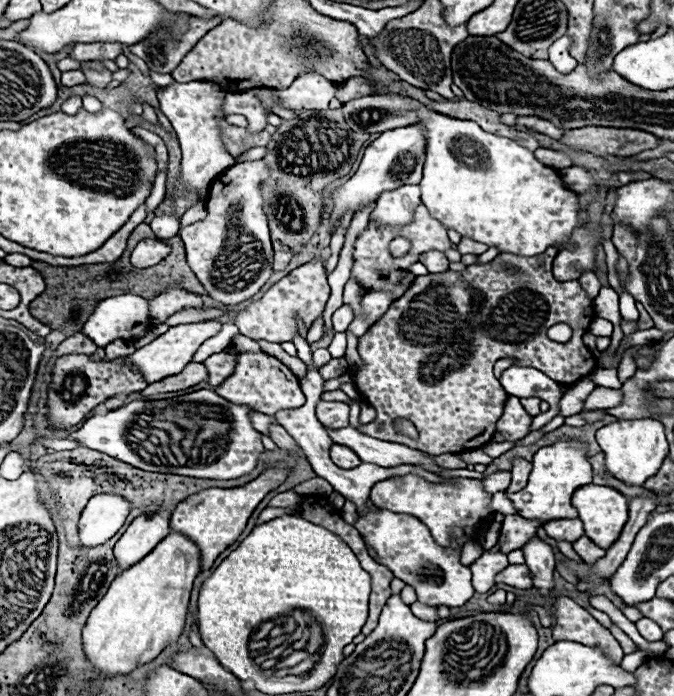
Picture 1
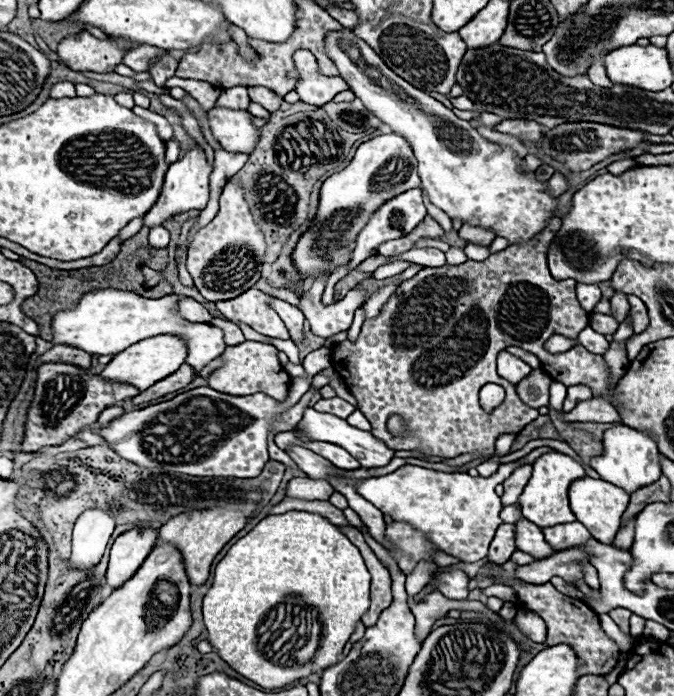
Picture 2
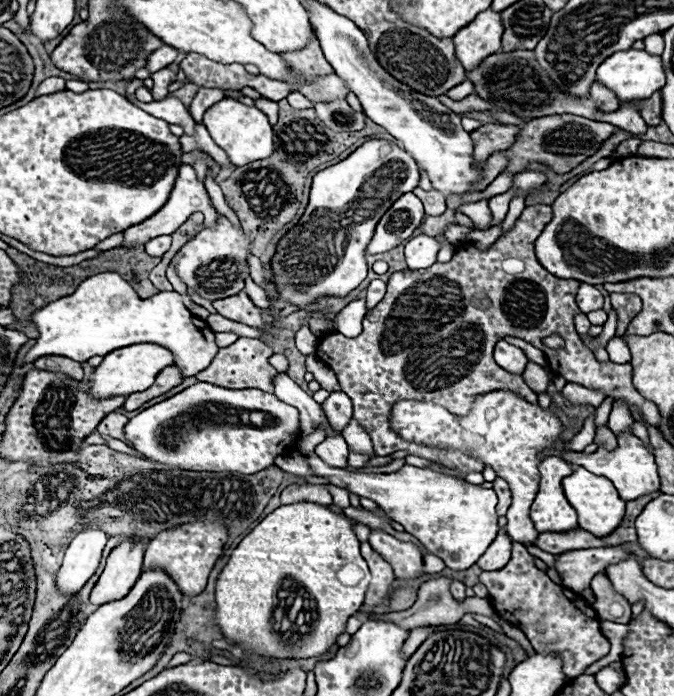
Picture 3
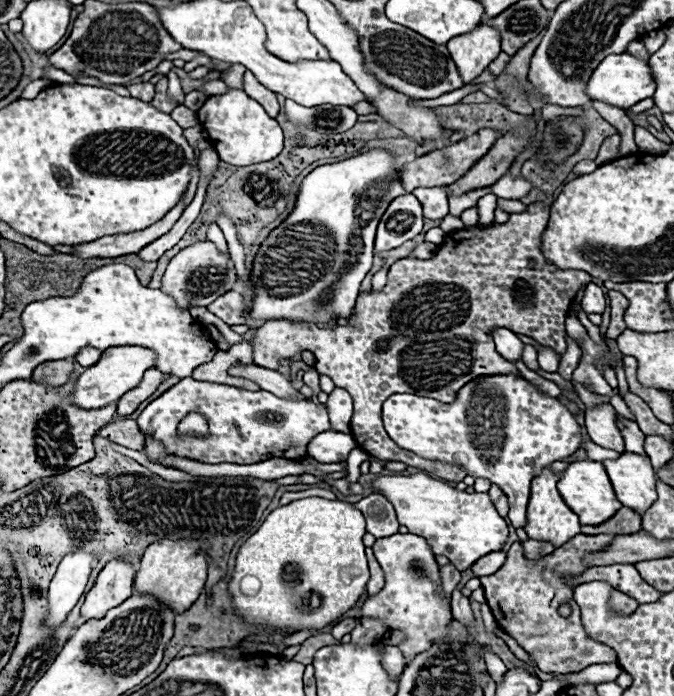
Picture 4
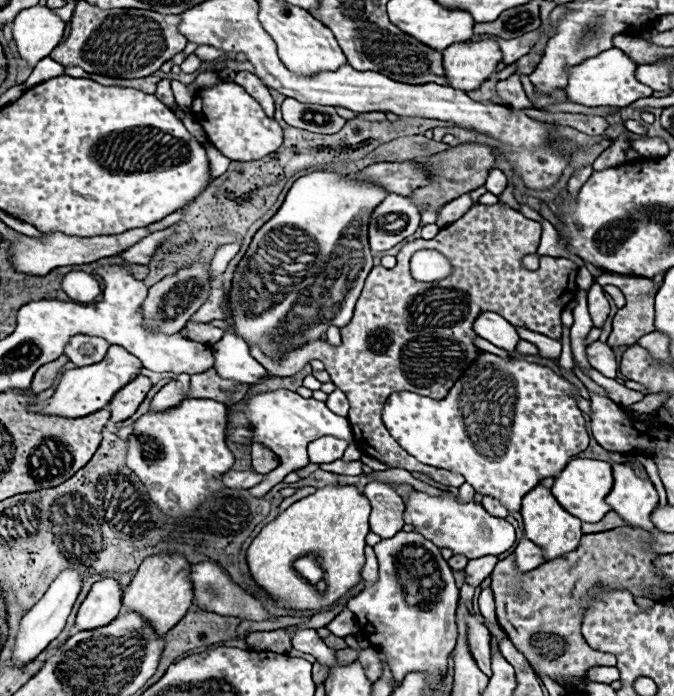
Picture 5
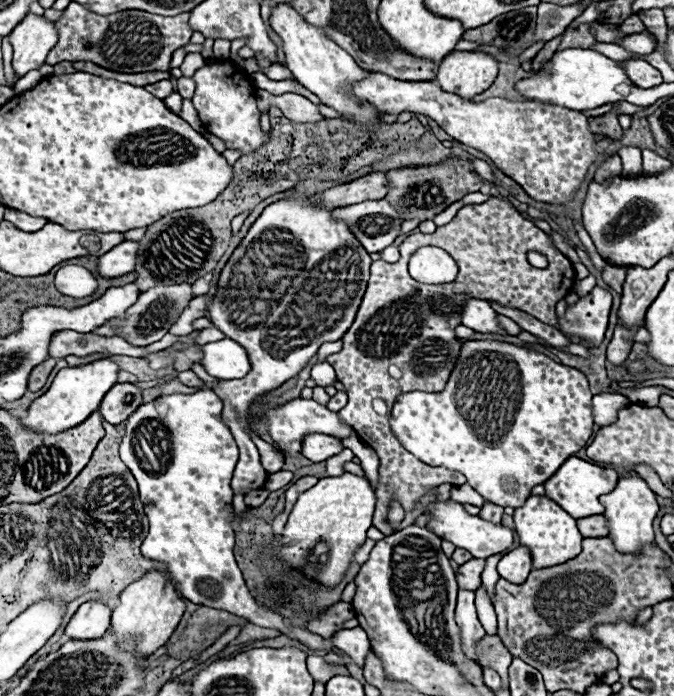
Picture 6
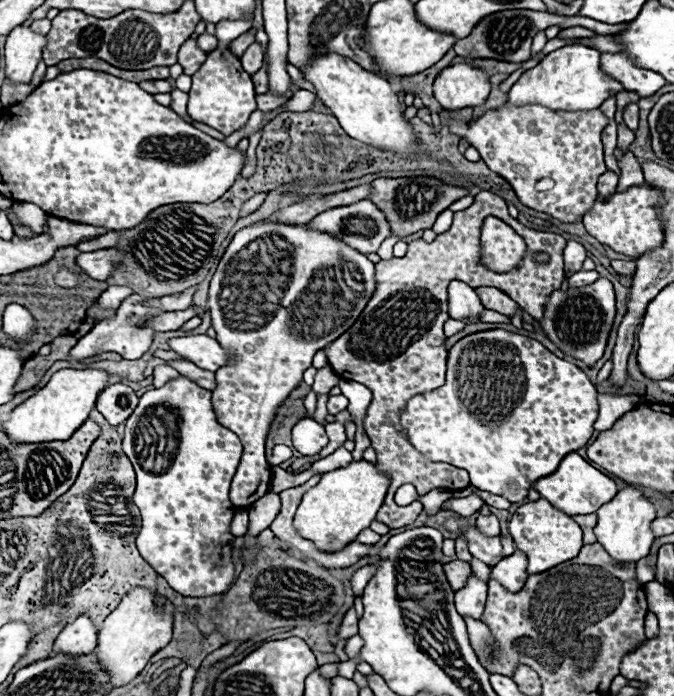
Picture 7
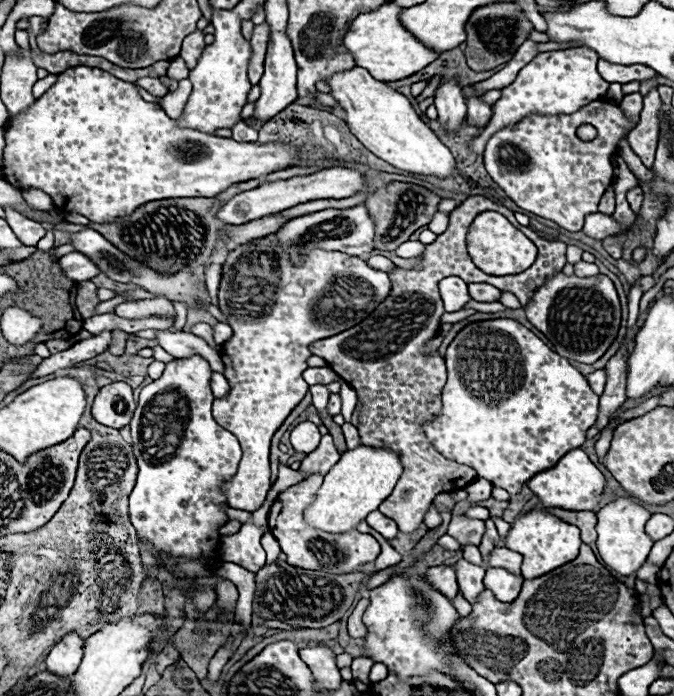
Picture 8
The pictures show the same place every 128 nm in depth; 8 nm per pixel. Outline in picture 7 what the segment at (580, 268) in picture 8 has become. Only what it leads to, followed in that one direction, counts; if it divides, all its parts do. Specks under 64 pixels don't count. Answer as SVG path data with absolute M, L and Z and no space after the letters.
M580 270L580 272L576 272L576 274L572 274L572 276L568 278L568 284L570 284L570 288L582 288L582 286L588 286L588 284L596 282L598 278L600 278L600 276L598 276L596 270L590 270L590 272Z

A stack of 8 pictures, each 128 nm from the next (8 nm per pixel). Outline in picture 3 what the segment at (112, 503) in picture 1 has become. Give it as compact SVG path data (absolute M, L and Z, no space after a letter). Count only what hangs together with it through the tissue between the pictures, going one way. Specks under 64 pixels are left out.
M84 528L74 536L66 550L62 568L58 570L56 582L62 594L76 594L96 572L106 540L108 536L100 528Z

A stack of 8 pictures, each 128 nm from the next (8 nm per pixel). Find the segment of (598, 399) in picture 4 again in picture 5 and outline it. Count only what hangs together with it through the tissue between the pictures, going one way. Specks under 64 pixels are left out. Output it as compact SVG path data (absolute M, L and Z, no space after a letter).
M563 326L562 328L562 352L559 358L559 366L567 372L570 372L574 368L574 360L572 349L570 348L570 329Z

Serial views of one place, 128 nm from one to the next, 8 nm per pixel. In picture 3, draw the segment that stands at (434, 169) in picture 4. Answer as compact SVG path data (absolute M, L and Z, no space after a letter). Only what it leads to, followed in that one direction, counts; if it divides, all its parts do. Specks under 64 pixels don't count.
M486 124L472 132L472 138L476 142L474 158L486 160L488 154L494 150L508 150L514 146L514 140L520 134L520 126L506 126L506 124Z

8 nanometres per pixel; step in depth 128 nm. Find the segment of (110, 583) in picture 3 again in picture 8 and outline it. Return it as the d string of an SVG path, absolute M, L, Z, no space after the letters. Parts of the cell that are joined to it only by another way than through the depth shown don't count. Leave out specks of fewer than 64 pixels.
M66 634L44 660L44 670L50 670L58 676L74 674L84 656L84 644L84 638L78 634Z

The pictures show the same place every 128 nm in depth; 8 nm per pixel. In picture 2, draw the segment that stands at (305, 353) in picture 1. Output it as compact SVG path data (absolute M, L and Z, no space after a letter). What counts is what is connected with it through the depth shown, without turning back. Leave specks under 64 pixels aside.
M278 298L272 300L272 306L274 306L274 310L278 312L278 316L282 318L282 322L286 324L286 328L288 328L288 332L290 332L290 338L292 338L296 344L300 344L300 342L304 340L304 332L302 332L304 314L302 314L298 308L294 308L294 306L290 306L288 302L278 300Z

